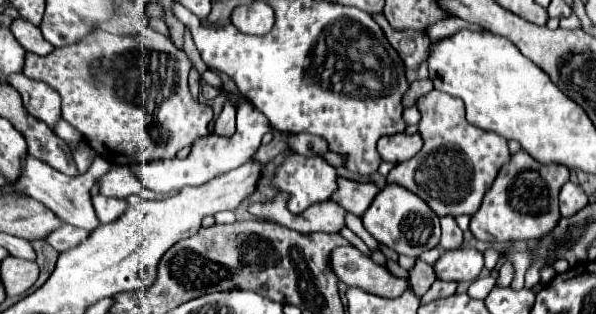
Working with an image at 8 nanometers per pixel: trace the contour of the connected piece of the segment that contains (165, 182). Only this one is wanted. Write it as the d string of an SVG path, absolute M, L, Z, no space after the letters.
M247 100L237 108L237 132L233 138L215 138L215 134L209 134L207 138L195 142L191 154L187 158L173 158L173 160L155 160L155 162L143 162L133 168L135 176L141 180L143 188L149 188L153 192L169 194L177 192L183 186L199 186L219 174L225 174L227 170L233 170L247 162L259 148L261 138L265 132L269 132L271 126L267 126L267 118L255 110Z

